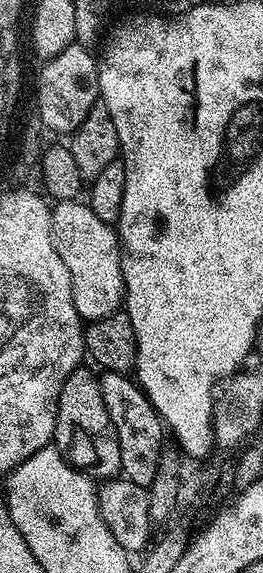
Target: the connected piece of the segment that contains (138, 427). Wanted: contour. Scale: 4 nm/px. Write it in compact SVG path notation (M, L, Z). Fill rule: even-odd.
M103 371L98 381L100 394L104 394L104 406L108 406L108 418L112 418L112 426L120 442L121 475L125 479L136 482L141 488L149 489L158 473L158 463L162 461L164 451L162 419L158 417L158 411L154 409L152 402L129 375Z

